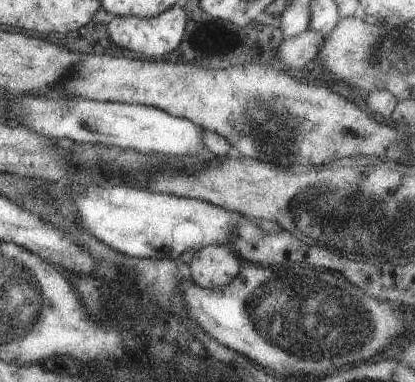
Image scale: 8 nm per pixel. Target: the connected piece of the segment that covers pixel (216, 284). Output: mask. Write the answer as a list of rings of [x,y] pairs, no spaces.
[[[209,245],[198,250],[189,262],[193,282],[204,289],[226,287],[238,274],[237,253],[227,245]]]

